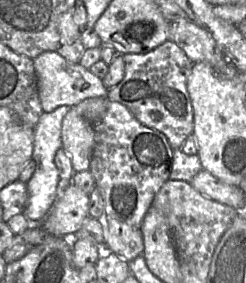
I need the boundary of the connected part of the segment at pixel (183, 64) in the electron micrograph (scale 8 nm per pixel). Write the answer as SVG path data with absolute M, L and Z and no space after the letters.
M167 40L147 53L123 54L123 79L108 89L107 98L126 106L144 126L162 132L172 149L180 149L194 130L194 113L187 89L187 78L193 62L172 40Z

